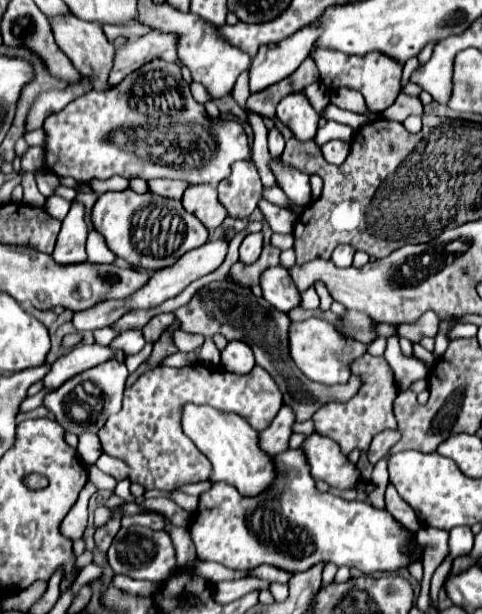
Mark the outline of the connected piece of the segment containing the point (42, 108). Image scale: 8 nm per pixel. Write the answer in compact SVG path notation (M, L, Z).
M82 75L82 79L78 83L70 83L66 89L62 91L46 91L46 93L40 93L34 103L30 105L30 111L26 115L26 125L24 129L26 131L34 131L34 129L42 129L42 123L48 115L64 109L70 101L86 95L88 91L92 89L92 83Z

